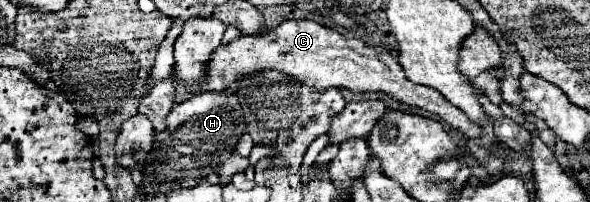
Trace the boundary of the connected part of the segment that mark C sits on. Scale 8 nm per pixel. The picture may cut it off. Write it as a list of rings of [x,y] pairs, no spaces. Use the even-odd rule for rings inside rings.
[[[288,20],[274,30],[266,30],[260,36],[238,36],[232,44],[222,44],[208,64],[208,78],[202,90],[222,92],[224,86],[230,88],[238,80],[260,70],[286,72],[316,90],[346,88],[350,92],[382,92],[404,106],[416,106],[438,114],[464,138],[478,138],[482,132],[478,124],[466,118],[466,114],[456,106],[450,106],[450,102],[446,102],[446,98],[442,98],[442,94],[438,94],[434,88],[412,84],[390,50],[368,46],[364,40],[358,38],[346,38],[314,20]]]

